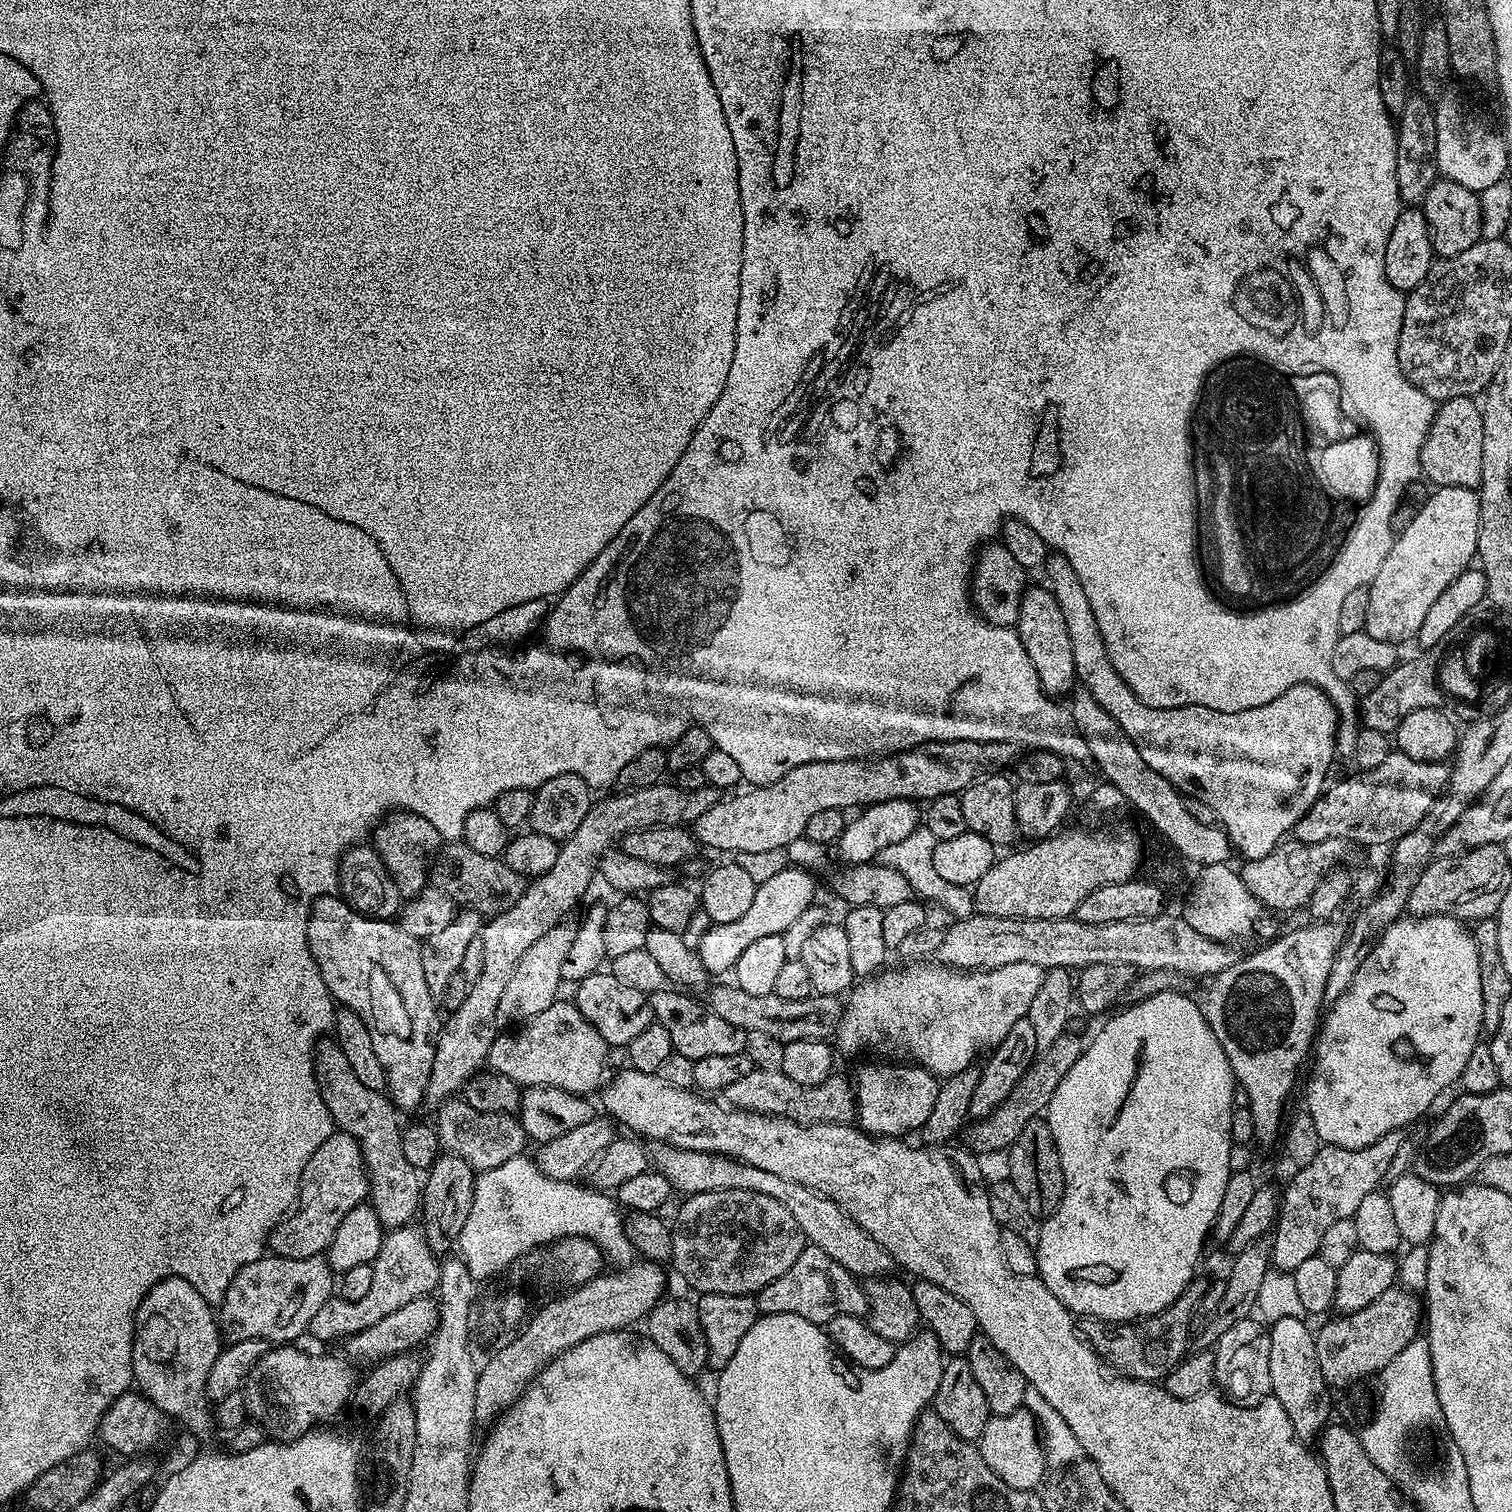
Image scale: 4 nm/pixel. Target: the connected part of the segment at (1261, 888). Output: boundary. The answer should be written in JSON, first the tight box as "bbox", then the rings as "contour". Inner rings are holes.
{"bbox":[1239,838,1353,912],"contour":[[[1295,838],[1285,839],[1266,858],[1244,860],[1239,873],[1242,882],[1264,907],[1276,912],[1292,912],[1309,903],[1311,895],[1328,871],[1345,863],[1353,845],[1342,838],[1326,838],[1326,842],[1302,842]]]}

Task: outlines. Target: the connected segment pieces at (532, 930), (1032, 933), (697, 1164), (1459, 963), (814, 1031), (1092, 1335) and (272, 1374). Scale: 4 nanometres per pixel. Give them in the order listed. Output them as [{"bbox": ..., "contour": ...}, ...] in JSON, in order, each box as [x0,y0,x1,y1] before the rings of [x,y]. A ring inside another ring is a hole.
[{"bbox":[425,782,722,1106],"contour":[[[661,782],[629,792],[620,790],[615,794],[617,796],[608,796],[605,800],[597,799],[586,818],[582,818],[578,830],[574,830],[574,834],[570,834],[570,838],[561,843],[554,867],[546,874],[535,877],[525,887],[522,898],[518,898],[518,902],[510,906],[510,910],[491,917],[483,925],[480,935],[484,945],[482,973],[478,980],[469,985],[462,1006],[449,1013],[441,1025],[425,1096],[429,1105],[432,1103],[433,1106],[438,1106],[457,1095],[485,1065],[490,1046],[498,1035],[496,1016],[499,999],[511,981],[519,959],[534,942],[561,923],[567,917],[564,915],[587,894],[592,876],[594,880],[600,855],[613,847],[627,832],[639,828],[690,826],[722,798],[721,789],[717,787],[682,790],[675,782]]]},{"bbox":[935,914,1238,978],"contour":[[[973,914],[965,920],[949,923],[944,928],[944,941],[935,954],[935,959],[943,967],[957,970],[983,970],[985,968],[1001,968],[1010,966],[1010,962],[1031,962],[1034,966],[1045,970],[1050,968],[1067,968],[1079,970],[1086,966],[1099,964],[1117,964],[1130,966],[1140,972],[1166,970],[1176,973],[1177,977],[1208,976],[1214,978],[1222,970],[1234,966],[1238,959],[1231,943],[1206,938],[1206,934],[1198,934],[1194,926],[1190,926],[1183,915],[1165,914],[1149,920],[1131,920],[1130,922],[1082,922],[1075,918],[1042,918],[1041,920],[1023,920],[1022,918],[998,918],[997,916],[981,916]]]},{"bbox":[650,1143,894,1278],"contour":[[[657,1143],[651,1149],[650,1160],[672,1183],[677,1193],[691,1194],[741,1188],[766,1194],[766,1198],[774,1198],[774,1202],[782,1202],[782,1206],[790,1210],[794,1222],[798,1222],[805,1241],[818,1246],[818,1250],[826,1250],[826,1254],[830,1254],[834,1262],[846,1266],[846,1270],[850,1270],[858,1278],[884,1278],[889,1275],[888,1271],[894,1268],[892,1255],[882,1246],[878,1246],[878,1242],[874,1242],[874,1238],[870,1238],[870,1234],[866,1234],[866,1230],[862,1230],[862,1226],[858,1226],[858,1222],[854,1222],[850,1214],[843,1212],[830,1198],[810,1190],[810,1186],[802,1186],[802,1182],[789,1182],[779,1174],[770,1174],[770,1170],[758,1170],[758,1166],[750,1166],[727,1156],[682,1150],[672,1144]]]},{"bbox":[1306,914,1484,1148],"contour":[[[1408,914],[1401,919],[1395,920],[1395,922],[1380,935],[1376,945],[1370,950],[1366,962],[1362,962],[1362,966],[1358,966],[1358,970],[1354,974],[1354,982],[1350,982],[1348,989],[1345,990],[1336,1001],[1331,1003],[1330,1008],[1332,1008],[1332,1010],[1329,1014],[1327,1011],[1326,1017],[1323,1019],[1322,1025],[1318,1030],[1318,1039],[1314,1044],[1314,1059],[1311,1061],[1311,1064],[1313,1063],[1312,1077],[1308,1080],[1308,1105],[1306,1105],[1306,1111],[1310,1118],[1314,1118],[1314,1126],[1318,1130],[1318,1138],[1325,1145],[1333,1144],[1334,1146],[1346,1148],[1349,1146],[1359,1146],[1361,1144],[1373,1144],[1374,1142],[1378,1142],[1378,1138],[1382,1138],[1384,1134],[1407,1129],[1407,1124],[1414,1123],[1415,1120],[1443,1094],[1444,1088],[1450,1087],[1451,1084],[1455,1085],[1457,1081],[1459,1081],[1462,1069],[1466,1066],[1466,1062],[1470,1058],[1470,1050],[1474,1050],[1474,1046],[1481,1043],[1482,1040],[1482,1029],[1484,1026],[1482,1022],[1482,981],[1480,981],[1478,975],[1478,950],[1474,946],[1474,938],[1472,937],[1469,925],[1463,920],[1456,919],[1455,916],[1414,916]]]},{"bbox":[706,983,845,1045],"contour":[[[735,983],[720,984],[706,999],[718,1018],[726,1018],[730,1026],[738,1026],[745,1034],[757,1032],[760,1036],[769,1036],[780,1040],[781,1045],[798,1042],[802,1038],[811,1040],[828,1040],[839,1029],[840,1020],[844,1017],[845,1001],[840,996],[821,996],[813,994],[806,998],[786,1000],[778,998],[775,992],[770,994],[746,994],[746,990],[737,988]]]},{"bbox":[1079,1278,1210,1381],"contour":[[[1194,1278],[1186,1286],[1186,1290],[1177,1300],[1170,1302],[1166,1310],[1153,1316],[1144,1316],[1141,1320],[1117,1322],[1114,1320],[1094,1320],[1084,1318],[1079,1321],[1080,1335],[1087,1340],[1088,1345],[1100,1355],[1104,1363],[1111,1368],[1135,1380],[1163,1381],[1180,1365],[1189,1351],[1188,1339],[1193,1339],[1192,1319],[1200,1312],[1200,1303],[1210,1287],[1209,1281]]]},{"bbox":[242,1346,358,1441],"contour":[[[272,1346],[264,1357],[254,1365],[244,1380],[242,1389],[249,1417],[264,1427],[265,1433],[277,1441],[292,1440],[301,1432],[309,1431],[319,1425],[327,1416],[332,1416],[340,1407],[347,1405],[352,1398],[352,1389],[358,1383],[358,1372],[347,1359],[336,1356],[315,1356],[312,1352],[303,1352],[300,1346]]]}]

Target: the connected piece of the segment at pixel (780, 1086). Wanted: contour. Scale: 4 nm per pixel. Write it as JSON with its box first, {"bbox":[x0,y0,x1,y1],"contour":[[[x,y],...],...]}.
{"bbox":[722,1067,856,1124],"contour":[[[753,1067],[746,1078],[734,1082],[722,1094],[733,1109],[741,1112],[763,1112],[766,1116],[783,1116],[785,1120],[794,1120],[798,1124],[852,1124],[856,1120],[856,1098],[854,1088],[840,1077],[834,1074],[826,1082],[811,1088],[810,1086],[798,1086],[786,1078],[786,1074],[780,1072],[779,1067],[760,1068]]]}

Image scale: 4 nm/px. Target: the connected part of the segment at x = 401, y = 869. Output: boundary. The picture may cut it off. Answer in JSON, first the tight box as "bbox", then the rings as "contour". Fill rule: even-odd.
{"bbox":[370,810,442,898],"contour":[[[403,810],[390,812],[376,825],[370,836],[370,844],[385,864],[401,897],[416,898],[421,891],[429,887],[430,869],[434,857],[442,847],[438,830],[434,830],[430,822],[426,822],[424,818],[413,812]]]}

